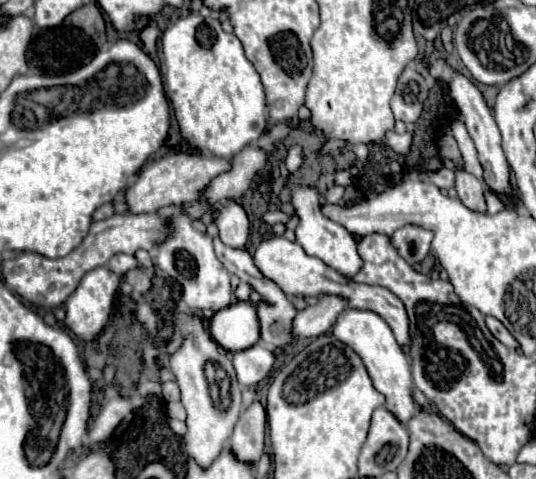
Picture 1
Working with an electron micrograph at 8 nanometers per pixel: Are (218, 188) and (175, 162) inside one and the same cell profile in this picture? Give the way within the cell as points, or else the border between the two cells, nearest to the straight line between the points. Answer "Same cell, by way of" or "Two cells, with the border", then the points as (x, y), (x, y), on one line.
Two cells, with the border (178, 208), (183, 203), (195, 201), (217, 175), (229, 169), (231, 160)

